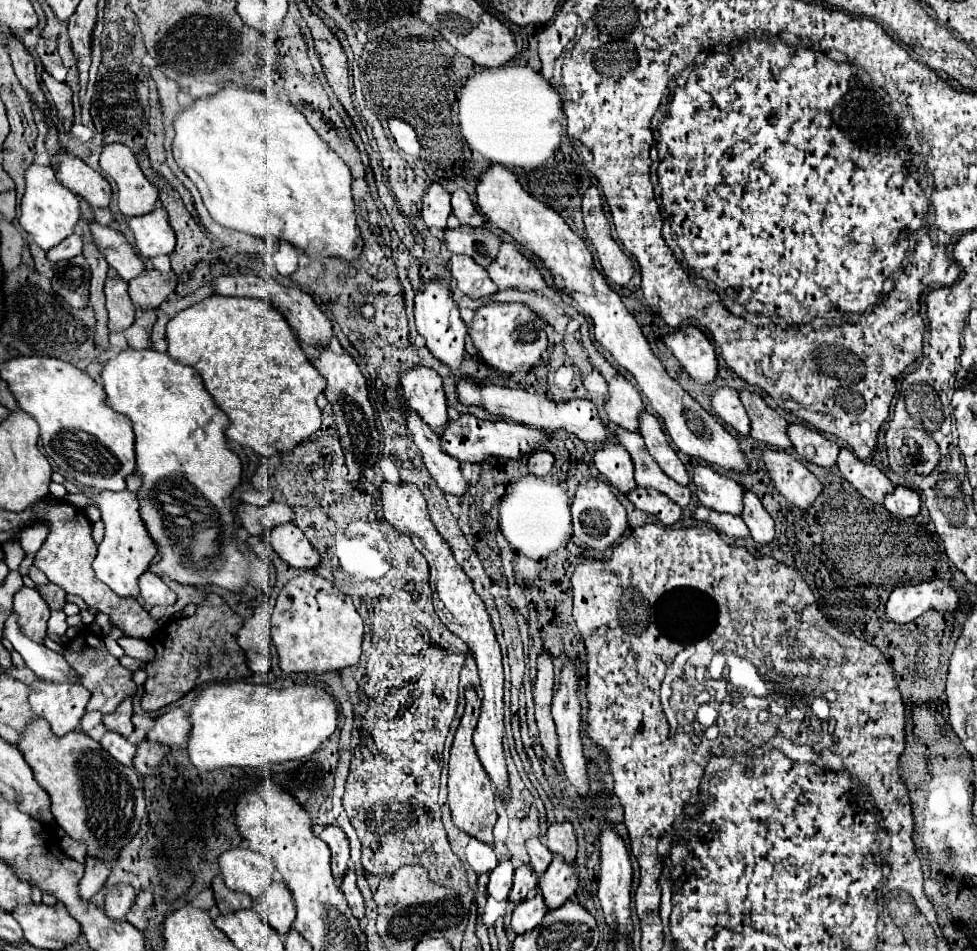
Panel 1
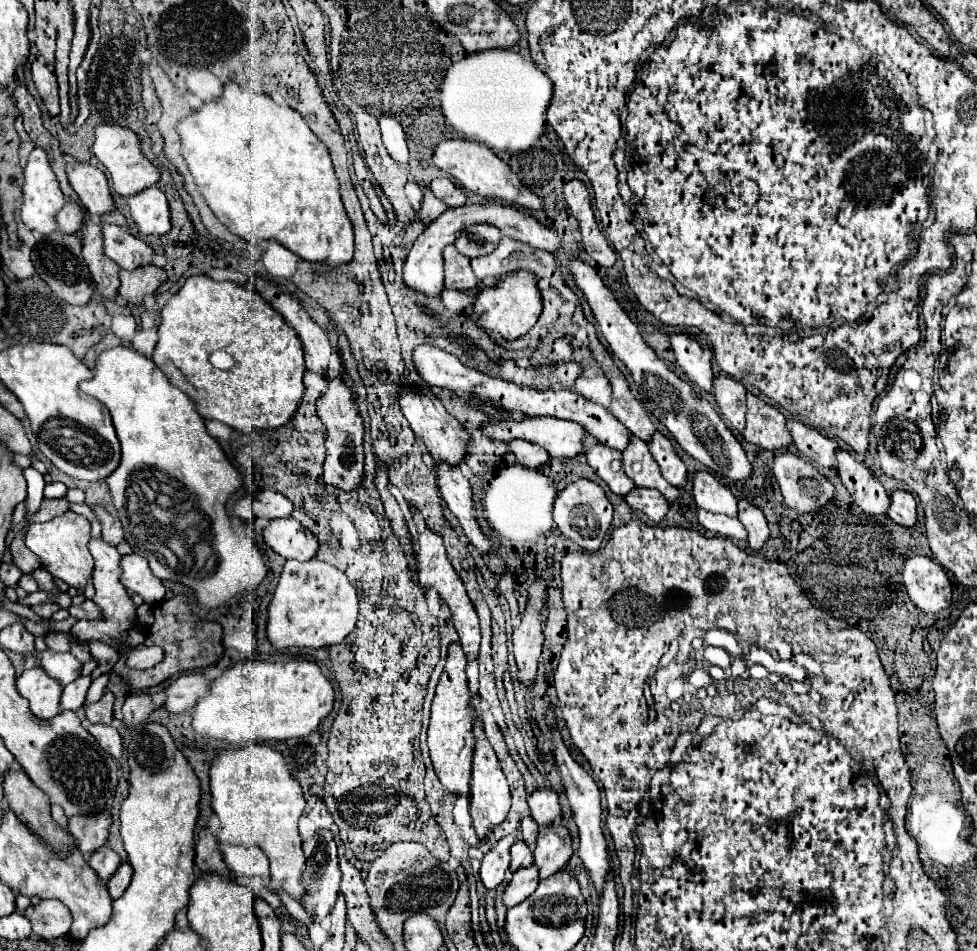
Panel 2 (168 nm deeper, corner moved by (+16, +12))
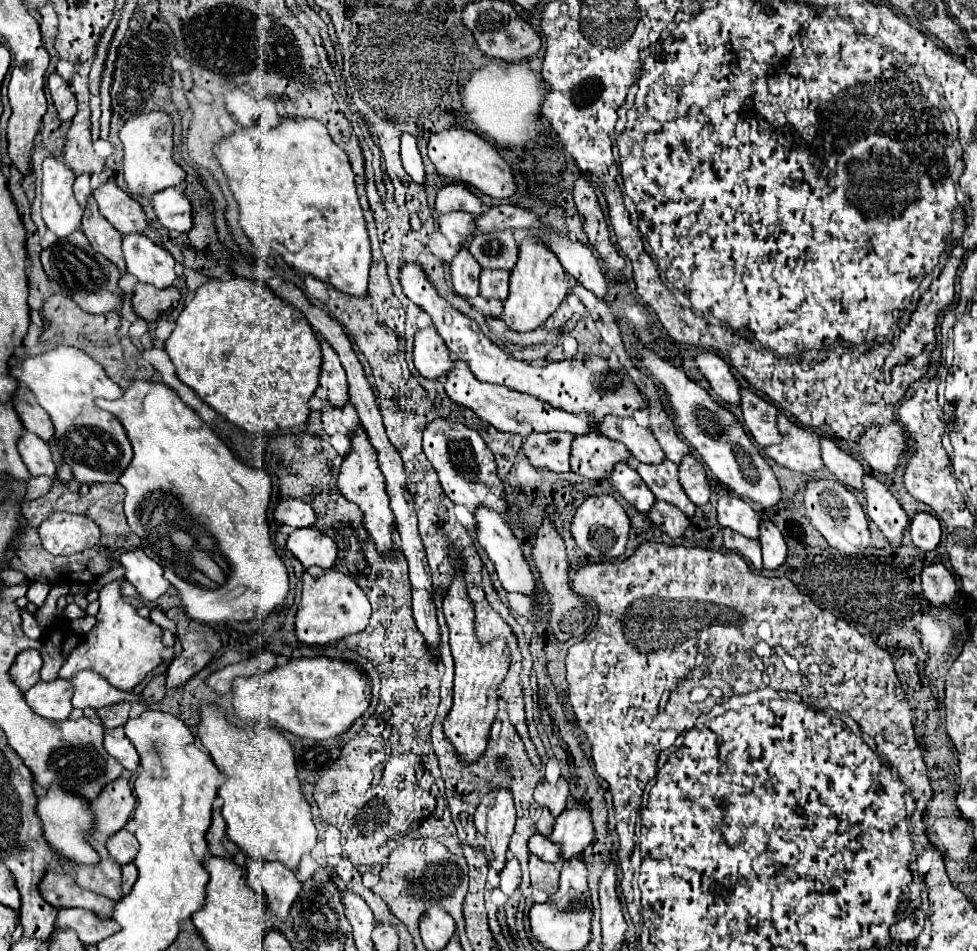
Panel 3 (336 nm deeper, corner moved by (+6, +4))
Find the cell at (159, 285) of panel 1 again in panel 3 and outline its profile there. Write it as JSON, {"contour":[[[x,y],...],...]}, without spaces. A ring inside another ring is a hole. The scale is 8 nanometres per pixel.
{"contour":[[[138,283],[134,287],[132,307],[138,317],[144,321],[158,321],[172,305],[176,305],[180,299],[180,291],[176,287],[156,289],[150,283]]]}

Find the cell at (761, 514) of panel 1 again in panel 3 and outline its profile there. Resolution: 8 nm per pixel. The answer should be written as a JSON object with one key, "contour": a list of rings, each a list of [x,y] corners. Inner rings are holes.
{"contour":[[[762,521],[760,525],[760,545],[766,569],[776,569],[786,559],[786,541],[772,521]]]}

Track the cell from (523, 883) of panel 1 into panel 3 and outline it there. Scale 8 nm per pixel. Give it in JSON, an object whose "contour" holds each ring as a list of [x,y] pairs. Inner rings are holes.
{"contour":[[[540,833],[532,835],[530,843],[530,853],[538,855],[542,861],[550,861],[550,863],[558,863],[562,857],[560,857],[560,845],[554,843],[550,837],[544,837]]]}

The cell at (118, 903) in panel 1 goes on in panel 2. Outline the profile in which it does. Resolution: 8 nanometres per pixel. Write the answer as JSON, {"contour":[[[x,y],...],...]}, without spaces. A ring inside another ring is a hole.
{"contour":[[[102,847],[102,849],[98,849],[92,857],[90,857],[90,867],[96,871],[96,875],[100,877],[100,881],[102,883],[108,883],[110,881],[110,877],[118,871],[118,867],[120,867],[120,857],[118,857],[118,853],[114,853],[112,849],[108,849],[108,847]]]}

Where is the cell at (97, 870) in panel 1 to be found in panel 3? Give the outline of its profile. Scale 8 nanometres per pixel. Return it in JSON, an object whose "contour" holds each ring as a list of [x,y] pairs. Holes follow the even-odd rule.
{"contour":[[[118,777],[116,781],[110,781],[92,801],[92,809],[96,815],[94,833],[104,833],[110,837],[120,831],[126,825],[130,811],[134,809],[134,797],[128,779]]]}

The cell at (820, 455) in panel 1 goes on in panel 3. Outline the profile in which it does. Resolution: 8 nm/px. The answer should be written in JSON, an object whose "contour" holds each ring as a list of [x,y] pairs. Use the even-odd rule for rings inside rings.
{"contour":[[[822,439],[822,459],[828,471],[846,487],[852,487],[856,491],[862,491],[862,477],[866,475],[860,461],[852,459],[844,451],[840,451],[830,439]]]}

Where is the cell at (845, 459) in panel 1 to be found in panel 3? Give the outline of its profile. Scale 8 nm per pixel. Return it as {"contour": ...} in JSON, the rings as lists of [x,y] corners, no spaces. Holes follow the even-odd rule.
{"contour":[[[872,475],[864,477],[864,495],[868,501],[870,519],[882,527],[888,543],[902,543],[904,529],[908,527],[908,515],[900,507],[898,499]]]}

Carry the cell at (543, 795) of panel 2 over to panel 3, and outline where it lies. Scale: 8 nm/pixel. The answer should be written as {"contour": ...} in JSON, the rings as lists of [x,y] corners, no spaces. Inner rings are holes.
{"contour":[[[558,779],[556,785],[550,785],[548,781],[540,781],[534,789],[534,799],[542,805],[542,807],[548,807],[554,817],[558,813],[562,813],[562,809],[566,809],[566,797],[570,795],[570,789],[568,789],[568,783],[566,779]]]}

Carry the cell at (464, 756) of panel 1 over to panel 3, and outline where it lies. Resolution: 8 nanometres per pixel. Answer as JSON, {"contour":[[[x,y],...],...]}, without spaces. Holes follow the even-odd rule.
{"contour":[[[456,557],[452,565],[456,575],[444,593],[442,609],[450,629],[450,649],[456,663],[456,677],[454,677],[454,705],[444,721],[444,733],[464,761],[476,761],[488,747],[490,725],[498,711],[498,687],[508,673],[512,657],[506,639],[502,637],[492,639],[486,645],[478,641],[478,635],[474,631],[474,605],[470,603],[464,581],[466,563],[462,561],[462,557]]]}

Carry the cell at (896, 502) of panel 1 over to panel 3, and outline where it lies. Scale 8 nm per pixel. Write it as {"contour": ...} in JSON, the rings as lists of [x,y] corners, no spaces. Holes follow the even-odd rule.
{"contour":[[[918,513],[910,523],[910,535],[918,549],[934,551],[942,537],[940,521],[930,513]]]}

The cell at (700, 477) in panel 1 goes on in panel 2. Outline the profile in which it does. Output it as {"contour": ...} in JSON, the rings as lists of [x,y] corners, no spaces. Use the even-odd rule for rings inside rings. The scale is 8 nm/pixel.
{"contour":[[[696,471],[694,473],[692,495],[694,495],[696,505],[710,511],[710,513],[724,513],[730,517],[736,515],[734,493],[708,471]]]}

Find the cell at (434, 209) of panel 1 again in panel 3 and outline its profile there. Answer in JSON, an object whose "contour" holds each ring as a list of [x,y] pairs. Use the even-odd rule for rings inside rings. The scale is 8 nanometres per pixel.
{"contour":[[[448,213],[448,215],[440,215],[440,231],[444,233],[444,237],[450,241],[450,245],[454,249],[460,249],[468,243],[468,239],[474,235],[476,225],[474,225],[474,217],[468,213]]]}

